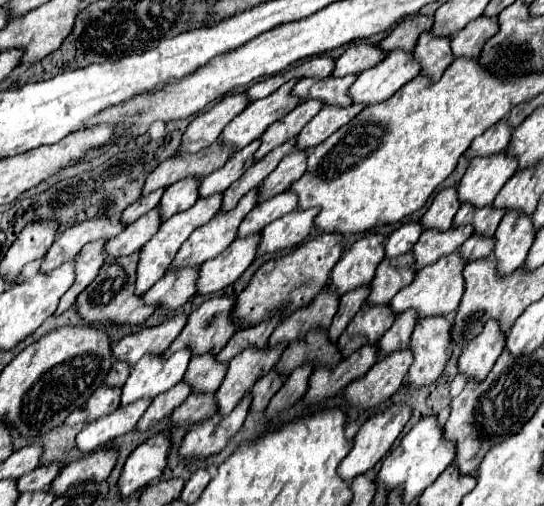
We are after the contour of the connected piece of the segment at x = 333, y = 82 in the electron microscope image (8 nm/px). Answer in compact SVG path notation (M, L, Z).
M356 75L346 77L328 77L328 79L300 79L294 87L294 95L302 99L320 99L326 105L352 105L348 95L350 85L356 81Z

